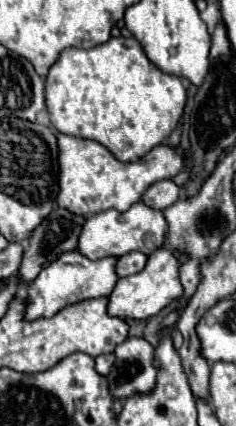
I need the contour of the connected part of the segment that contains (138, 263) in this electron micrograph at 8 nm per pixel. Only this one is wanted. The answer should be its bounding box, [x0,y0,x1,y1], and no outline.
[116,251,148,277]

